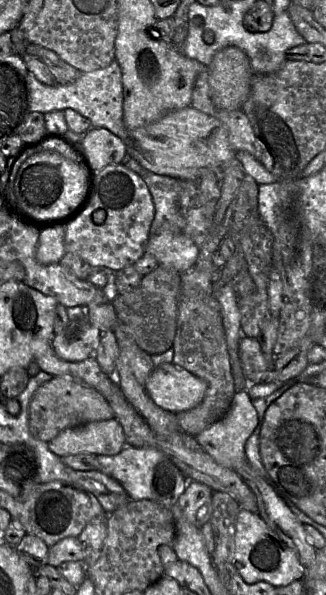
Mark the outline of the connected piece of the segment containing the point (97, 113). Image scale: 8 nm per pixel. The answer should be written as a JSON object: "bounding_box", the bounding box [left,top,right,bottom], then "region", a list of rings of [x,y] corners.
{"bounding_box":[26,59,131,154],"region":[[[116,59],[105,68],[90,72],[81,72],[79,78],[74,83],[68,85],[45,85],[30,71],[27,74],[26,80],[29,89],[29,108],[31,112],[36,111],[45,114],[51,111],[73,109],[88,118],[92,127],[106,128],[121,138],[126,143],[128,154],[131,136],[130,131],[128,131],[123,121],[124,95],[122,71]]]}

